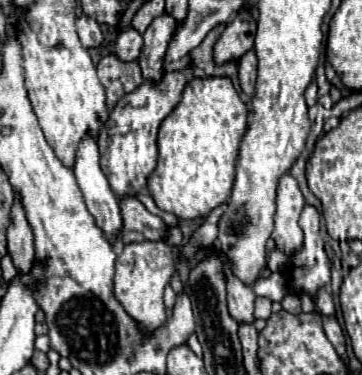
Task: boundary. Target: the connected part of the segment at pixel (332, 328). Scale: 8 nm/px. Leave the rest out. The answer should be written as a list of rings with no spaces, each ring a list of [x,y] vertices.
[[[323,317],[323,329],[325,329],[325,335],[327,339],[333,343],[333,347],[337,349],[337,353],[341,357],[345,357],[345,339],[343,339],[343,331],[337,323],[335,317]]]

